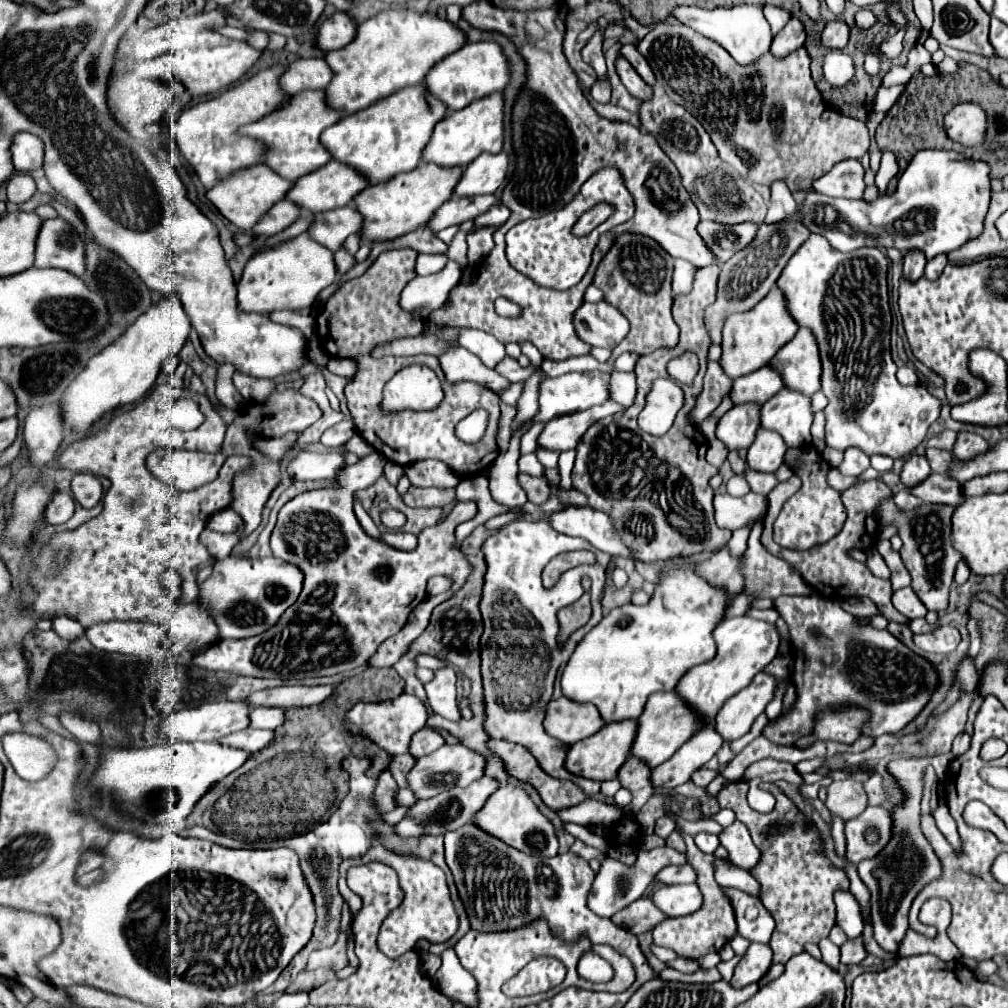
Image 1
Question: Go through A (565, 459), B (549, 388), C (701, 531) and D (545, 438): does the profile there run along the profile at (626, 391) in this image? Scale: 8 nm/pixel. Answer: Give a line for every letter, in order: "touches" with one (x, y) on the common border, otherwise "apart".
A: apart
B: touches (609, 387)
C: touches (635, 390)
D: touches (616, 402)

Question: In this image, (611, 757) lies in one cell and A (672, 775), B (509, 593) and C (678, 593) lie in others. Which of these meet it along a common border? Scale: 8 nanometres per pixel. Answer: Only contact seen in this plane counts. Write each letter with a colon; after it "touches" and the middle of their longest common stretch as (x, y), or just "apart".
A: apart
B: touches (576, 774)
C: touches (621, 720)

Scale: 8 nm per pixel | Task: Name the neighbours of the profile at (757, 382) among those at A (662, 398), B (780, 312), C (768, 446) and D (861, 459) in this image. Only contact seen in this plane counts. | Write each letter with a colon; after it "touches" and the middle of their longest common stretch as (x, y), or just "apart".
A: apart
B: touches (750, 372)
C: apart
D: apart

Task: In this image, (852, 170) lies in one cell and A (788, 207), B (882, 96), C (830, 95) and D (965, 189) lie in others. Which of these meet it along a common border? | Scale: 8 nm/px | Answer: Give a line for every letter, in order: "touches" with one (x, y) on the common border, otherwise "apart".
A: apart
B: apart
C: apart
D: touches (834, 196)

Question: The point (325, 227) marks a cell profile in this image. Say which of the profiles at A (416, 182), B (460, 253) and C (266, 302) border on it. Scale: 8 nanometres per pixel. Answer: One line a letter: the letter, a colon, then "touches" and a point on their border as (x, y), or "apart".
A: touches (360, 214)
B: apart
C: touches (319, 242)

